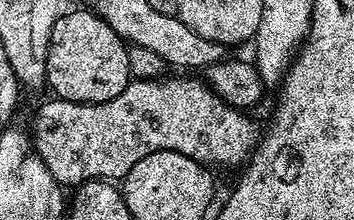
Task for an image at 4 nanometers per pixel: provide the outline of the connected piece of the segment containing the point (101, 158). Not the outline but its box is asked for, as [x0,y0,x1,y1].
[31,77,259,185]

